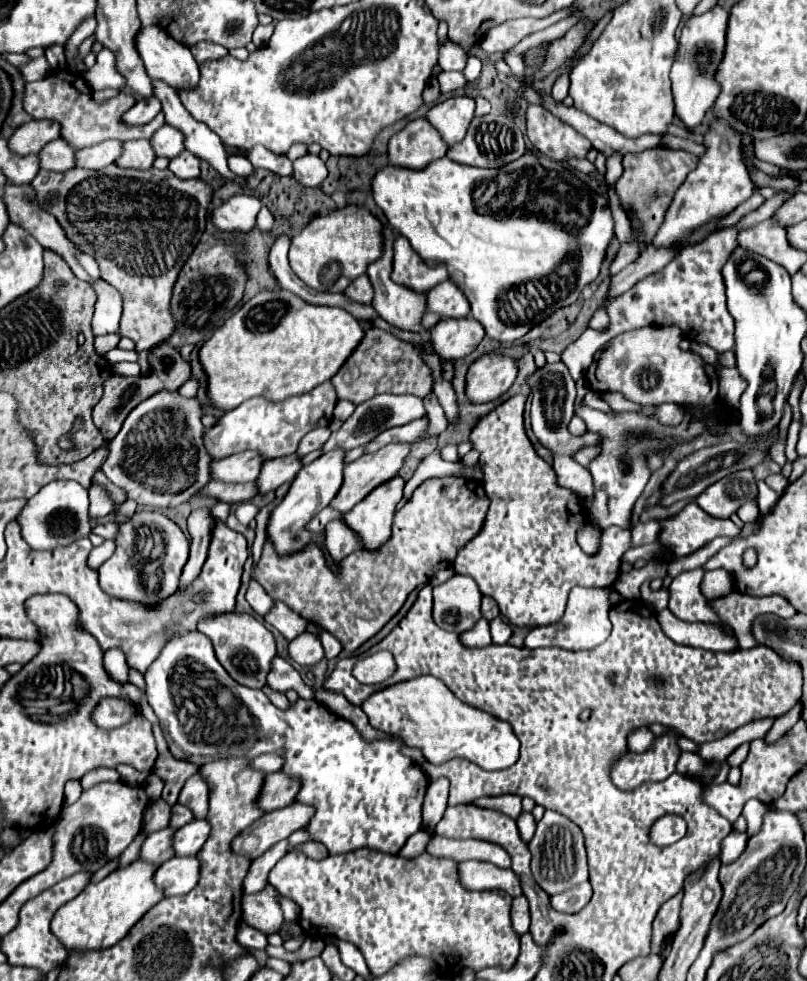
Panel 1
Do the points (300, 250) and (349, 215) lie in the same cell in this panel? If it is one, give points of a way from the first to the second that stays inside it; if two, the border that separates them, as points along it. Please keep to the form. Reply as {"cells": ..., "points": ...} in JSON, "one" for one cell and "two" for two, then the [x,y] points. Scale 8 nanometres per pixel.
{"cells":"one","points":[[339,219]]}

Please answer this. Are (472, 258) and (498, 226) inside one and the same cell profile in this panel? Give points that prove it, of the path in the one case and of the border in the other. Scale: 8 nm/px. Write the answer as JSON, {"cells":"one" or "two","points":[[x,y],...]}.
{"cells":"one","points":[[487,241]]}

